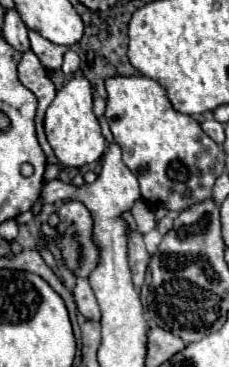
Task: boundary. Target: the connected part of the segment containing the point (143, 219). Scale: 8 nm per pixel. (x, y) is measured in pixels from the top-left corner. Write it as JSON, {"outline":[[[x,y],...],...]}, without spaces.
{"outline":[[[138,199],[134,205],[132,205],[132,215],[136,219],[136,225],[138,225],[138,231],[142,235],[146,235],[148,231],[152,231],[156,227],[156,219],[154,219],[154,211],[148,207],[146,201]]]}

